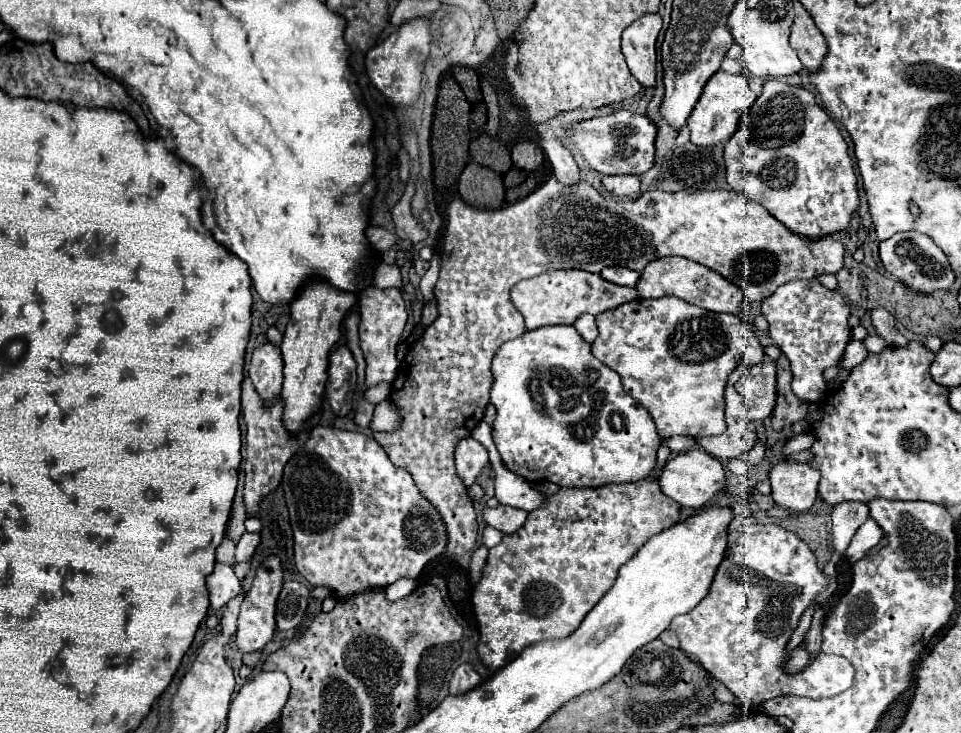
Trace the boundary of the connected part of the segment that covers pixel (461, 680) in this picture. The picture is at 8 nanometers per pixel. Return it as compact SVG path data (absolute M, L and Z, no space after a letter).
M461 665L453 673L453 679L449 683L449 693L451 695L463 695L467 691L473 691L481 683L483 683L483 679L479 677L479 673L475 673L475 669L471 665Z

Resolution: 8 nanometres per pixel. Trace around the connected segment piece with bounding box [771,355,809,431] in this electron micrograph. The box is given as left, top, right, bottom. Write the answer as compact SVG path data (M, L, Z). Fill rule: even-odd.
M781 355L777 359L777 405L773 411L771 425L775 431L783 431L797 421L803 421L809 413L809 405L793 395L791 391L791 369L789 359Z

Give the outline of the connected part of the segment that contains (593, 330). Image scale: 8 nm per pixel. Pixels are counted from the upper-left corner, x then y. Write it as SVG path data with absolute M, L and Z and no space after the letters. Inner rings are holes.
M583 315L583 317L579 317L573 327L579 331L579 335L581 335L587 343L593 343L593 341L597 339L597 325L595 325L595 317L593 317L593 315Z

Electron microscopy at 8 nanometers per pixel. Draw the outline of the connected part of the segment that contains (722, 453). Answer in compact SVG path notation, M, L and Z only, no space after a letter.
M741 363L729 376L727 389L725 389L725 433L715 437L703 437L699 445L719 459L733 459L743 457L753 445L757 443L757 429L745 415L745 403L741 395L735 391L735 385L740 377L749 371L750 367Z

